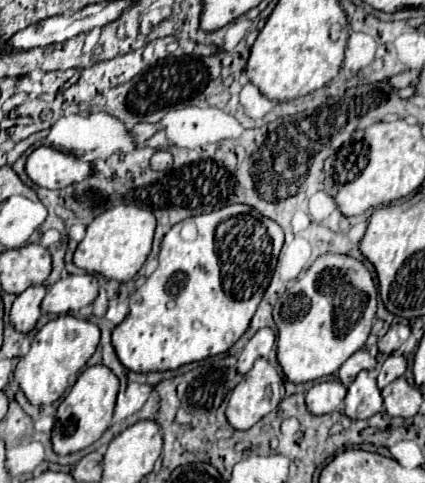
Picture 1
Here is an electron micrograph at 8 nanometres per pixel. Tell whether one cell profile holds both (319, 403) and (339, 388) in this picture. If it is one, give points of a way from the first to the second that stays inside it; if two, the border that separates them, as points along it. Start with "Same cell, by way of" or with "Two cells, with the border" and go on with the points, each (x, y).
Same cell, by way of (329, 406)

